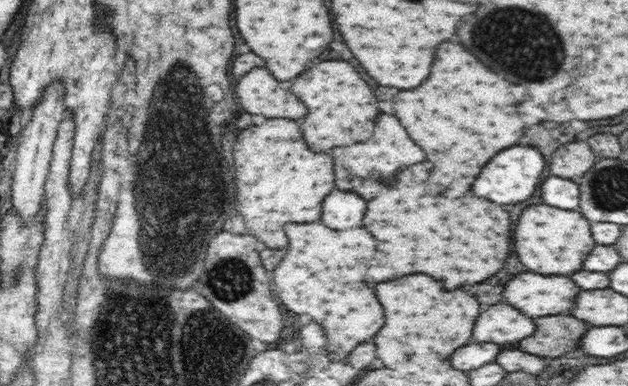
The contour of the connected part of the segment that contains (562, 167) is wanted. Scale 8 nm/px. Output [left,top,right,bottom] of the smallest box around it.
[548,142,597,181]

